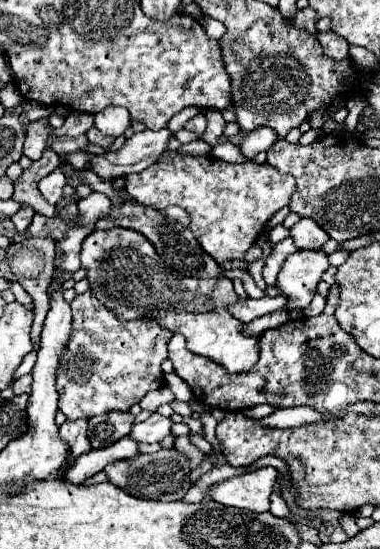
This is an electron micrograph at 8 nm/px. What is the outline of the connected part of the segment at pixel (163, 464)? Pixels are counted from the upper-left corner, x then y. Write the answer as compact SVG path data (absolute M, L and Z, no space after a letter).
M161 449L149 455L135 455L131 459L115 461L103 469L113 485L123 489L125 493L141 499L155 499L155 501L177 501L189 491L189 461L177 449Z

